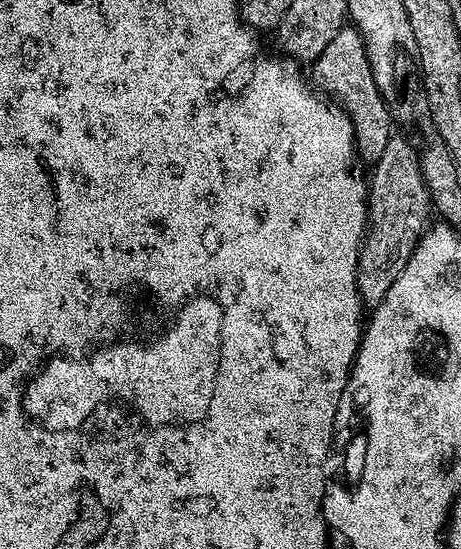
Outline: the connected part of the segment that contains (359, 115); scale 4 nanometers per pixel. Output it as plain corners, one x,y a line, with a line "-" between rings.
344,25
343,29
337,32
337,36
333,36
329,44
325,44
325,52
315,58
313,69
314,85
326,97
338,102
343,111
351,117
358,157
364,163
374,164
381,152
385,152
385,144
389,144
393,136
393,119
391,109
387,107
386,100
373,80
373,68
367,59
367,46
354,25

